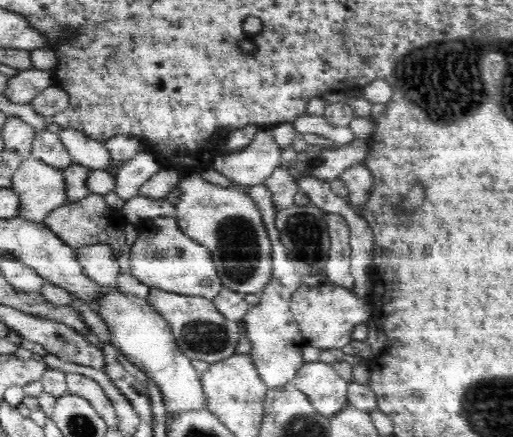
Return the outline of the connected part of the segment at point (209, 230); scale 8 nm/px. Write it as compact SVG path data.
M200 172L180 174L177 186L180 196L174 205L174 217L179 228L211 252L224 287L244 295L258 295L271 278L272 245L261 211L249 192L241 184L221 187L209 183L203 180Z

